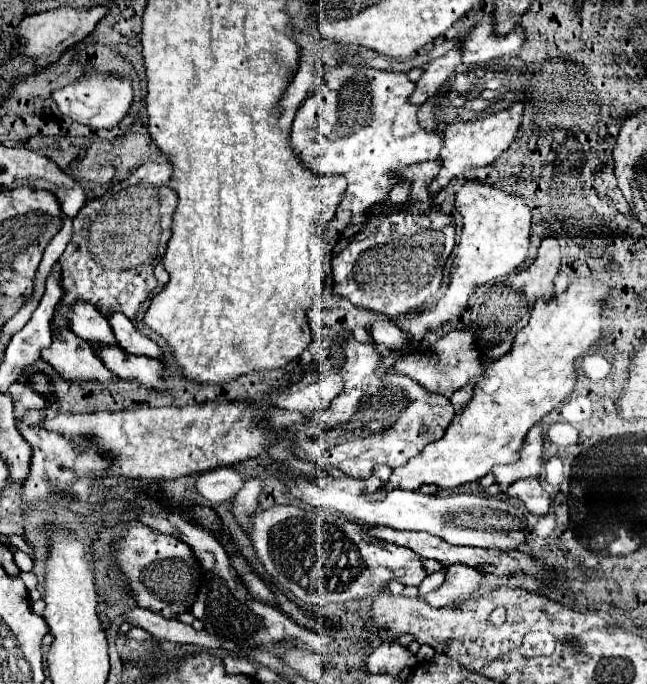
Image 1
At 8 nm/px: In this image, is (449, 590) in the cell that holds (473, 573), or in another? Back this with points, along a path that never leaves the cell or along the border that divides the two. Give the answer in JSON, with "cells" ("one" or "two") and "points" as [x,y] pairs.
{"cells":"one","points":[[459,584]]}

